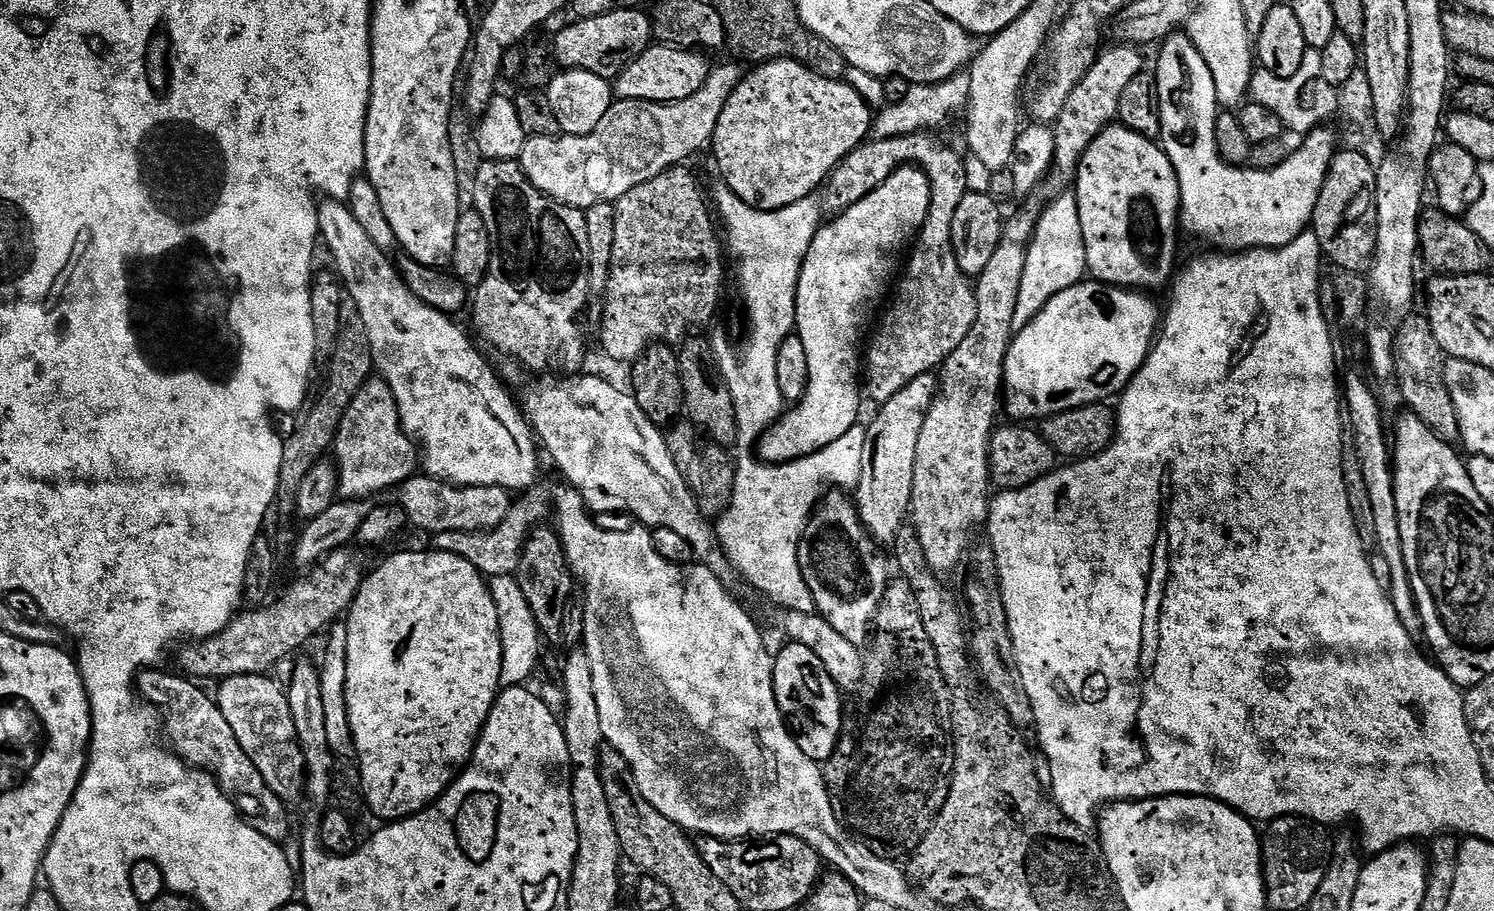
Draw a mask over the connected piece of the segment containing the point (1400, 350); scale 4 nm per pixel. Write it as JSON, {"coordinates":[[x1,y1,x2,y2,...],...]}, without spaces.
{"coordinates":[[1408,314,1400,321,1400,327,1396,329,1394,338,1394,370,1396,378,1395,387,1400,387,1400,396,1404,399,1404,408,1412,412,1438,438,1442,438,1447,444,1455,445,1460,440,1460,427,1458,426,1458,414,1454,410,1454,400,1450,398,1450,390,1446,386,1444,377,1445,355,1442,346,1438,346,1438,338,1434,338,1434,330,1430,330,1430,322,1427,315]]}

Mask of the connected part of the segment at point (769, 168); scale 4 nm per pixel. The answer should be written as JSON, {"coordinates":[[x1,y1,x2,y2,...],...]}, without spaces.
{"coordinates":[[791,58,770,60,749,72,752,73,747,73,730,94,722,118,718,118,710,152,716,155,719,175,735,196,752,208,773,212,813,195,815,188,823,185,834,169,869,139,874,112,858,90,843,79,826,78]]}

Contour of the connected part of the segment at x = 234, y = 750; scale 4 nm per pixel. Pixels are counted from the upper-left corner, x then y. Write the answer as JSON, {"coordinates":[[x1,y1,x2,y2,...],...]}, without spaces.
{"coordinates":[[144,670,138,677,138,692,160,714,162,736,167,747,175,752,185,764,209,776,216,777,216,785,223,790,241,816,252,825,258,834,277,842,284,842,288,836,288,812,285,801,279,800,266,786,258,766,246,758,246,750,238,746,230,722,222,715,215,699,203,692,199,683,183,675,171,676,161,670]]}

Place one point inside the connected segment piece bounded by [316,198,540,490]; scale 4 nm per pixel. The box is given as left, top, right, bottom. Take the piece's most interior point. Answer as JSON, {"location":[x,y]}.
{"location":[468,431]}

